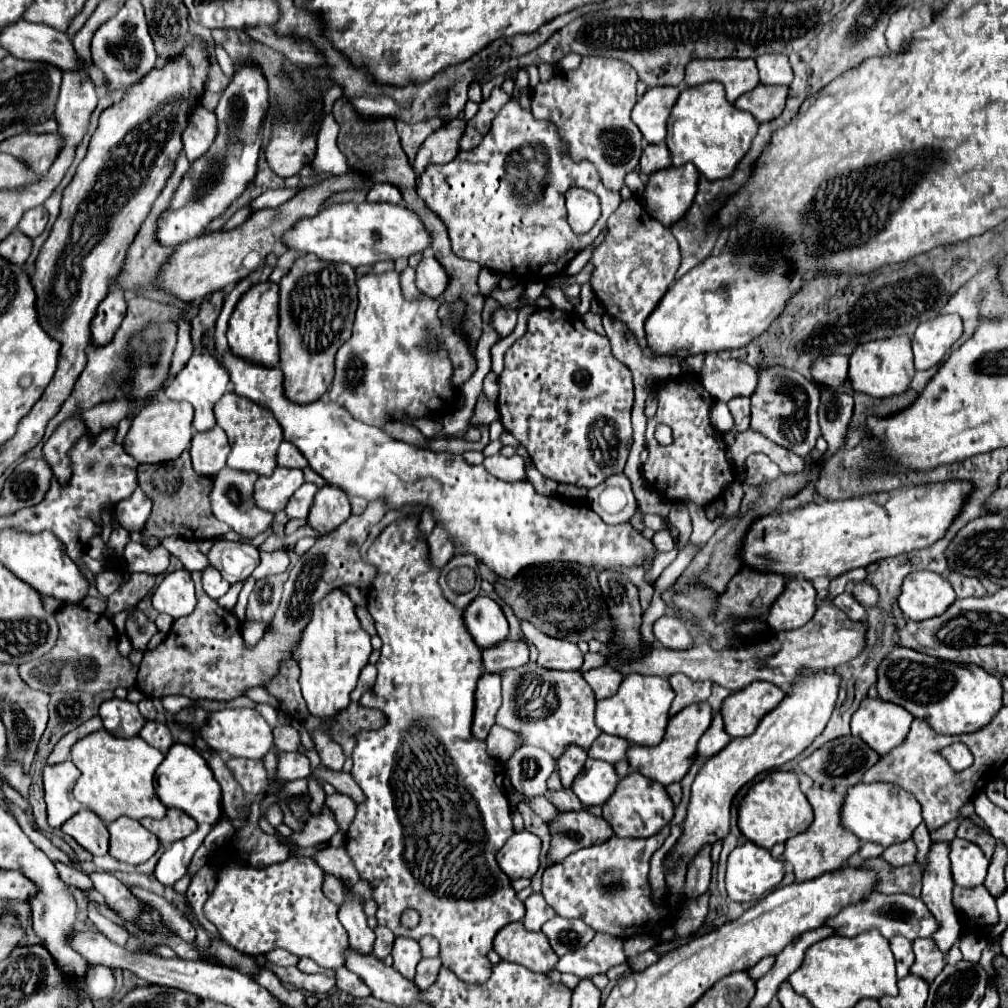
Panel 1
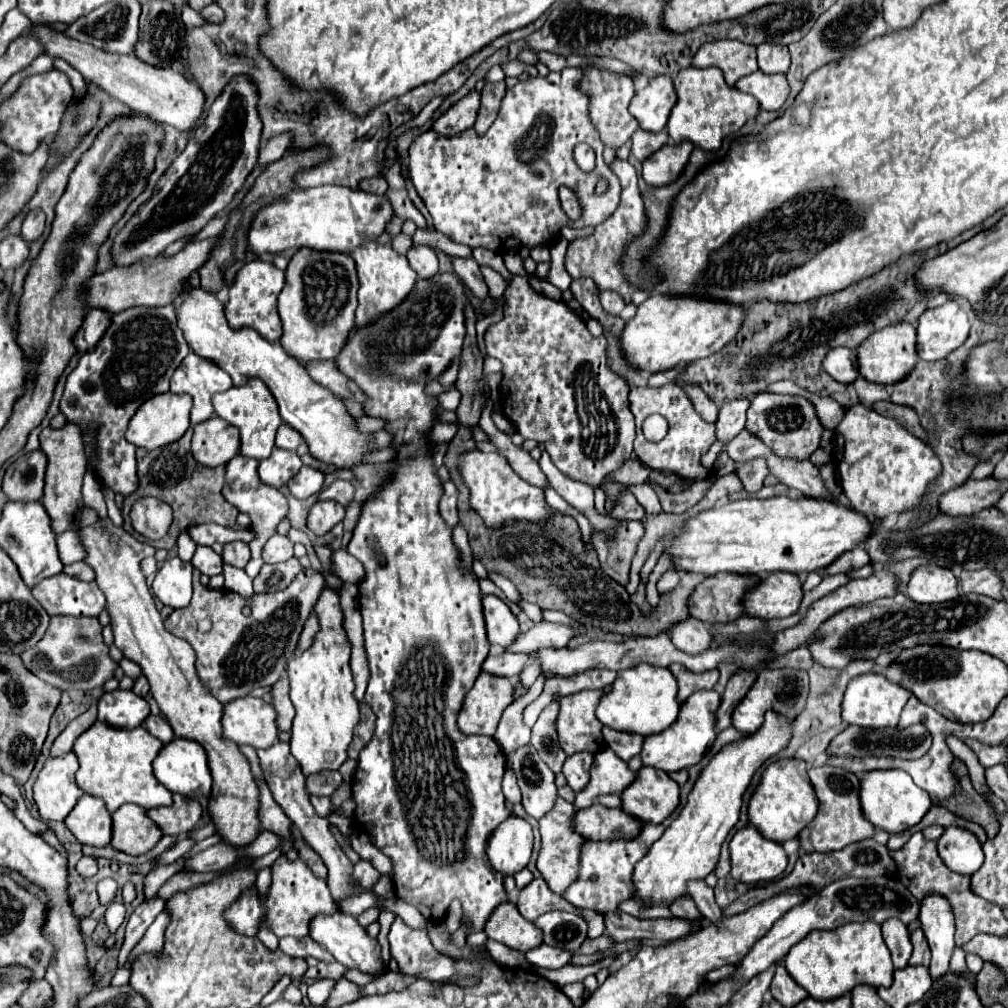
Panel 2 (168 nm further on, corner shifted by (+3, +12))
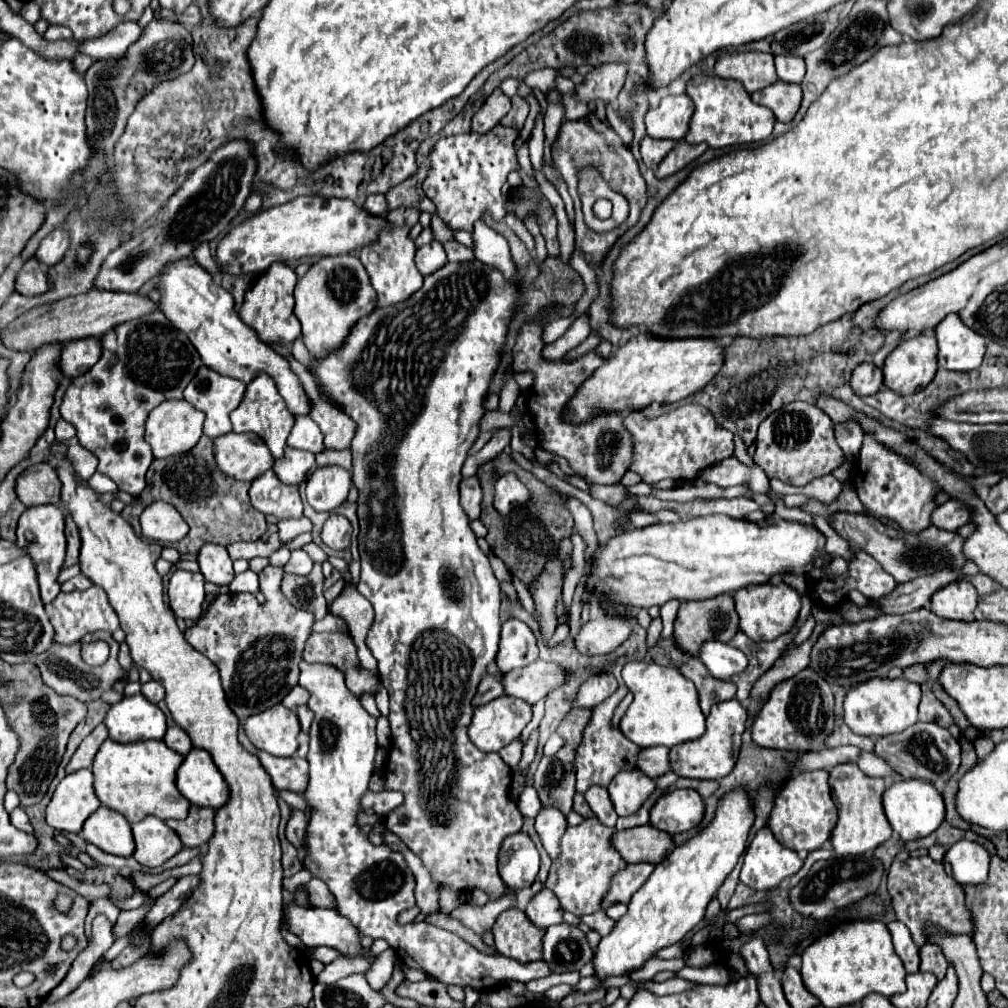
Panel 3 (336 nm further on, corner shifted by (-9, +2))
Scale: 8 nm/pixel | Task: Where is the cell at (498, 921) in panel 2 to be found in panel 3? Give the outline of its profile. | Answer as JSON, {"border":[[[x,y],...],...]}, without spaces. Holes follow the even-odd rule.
{"border":[[[516,907],[500,913],[494,925],[496,949],[502,955],[522,963],[542,959],[542,937],[544,929],[534,927],[534,923],[526,919],[526,913]],[[520,955],[530,955],[530,957],[520,957]]]}

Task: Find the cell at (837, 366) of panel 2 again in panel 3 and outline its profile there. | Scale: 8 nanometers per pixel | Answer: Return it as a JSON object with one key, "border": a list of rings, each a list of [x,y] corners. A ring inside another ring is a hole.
{"border":[[[874,363],[856,365],[850,377],[850,387],[858,397],[874,395],[874,391],[882,387],[882,369]]]}

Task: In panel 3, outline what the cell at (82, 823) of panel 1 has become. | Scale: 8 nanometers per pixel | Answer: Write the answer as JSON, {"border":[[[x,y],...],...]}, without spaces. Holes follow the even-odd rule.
{"border":[[[100,805],[90,819],[86,819],[86,827],[80,833],[88,843],[98,849],[114,855],[128,857],[134,851],[134,839],[130,831],[130,823],[116,811]]]}

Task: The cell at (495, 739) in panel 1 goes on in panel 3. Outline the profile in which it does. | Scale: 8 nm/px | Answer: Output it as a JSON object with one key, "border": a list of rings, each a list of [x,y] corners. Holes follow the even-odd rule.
{"border":[[[610,673],[610,675],[596,675],[596,677],[590,677],[588,681],[584,681],[580,687],[578,687],[578,693],[576,693],[576,699],[572,701],[572,707],[578,709],[578,707],[594,707],[598,703],[602,703],[604,699],[608,699],[618,687],[618,681],[616,677]]]}

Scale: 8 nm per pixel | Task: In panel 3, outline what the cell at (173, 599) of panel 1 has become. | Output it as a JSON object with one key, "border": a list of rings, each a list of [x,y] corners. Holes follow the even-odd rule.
{"border":[[[176,571],[168,585],[170,609],[180,619],[198,619],[202,613],[204,593],[204,575],[190,571]]]}

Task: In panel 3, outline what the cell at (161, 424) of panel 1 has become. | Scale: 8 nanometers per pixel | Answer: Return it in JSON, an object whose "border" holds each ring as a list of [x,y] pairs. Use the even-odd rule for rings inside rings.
{"border":[[[184,399],[164,401],[148,415],[146,441],[158,459],[180,455],[198,443],[202,423],[202,411],[190,407]]]}

